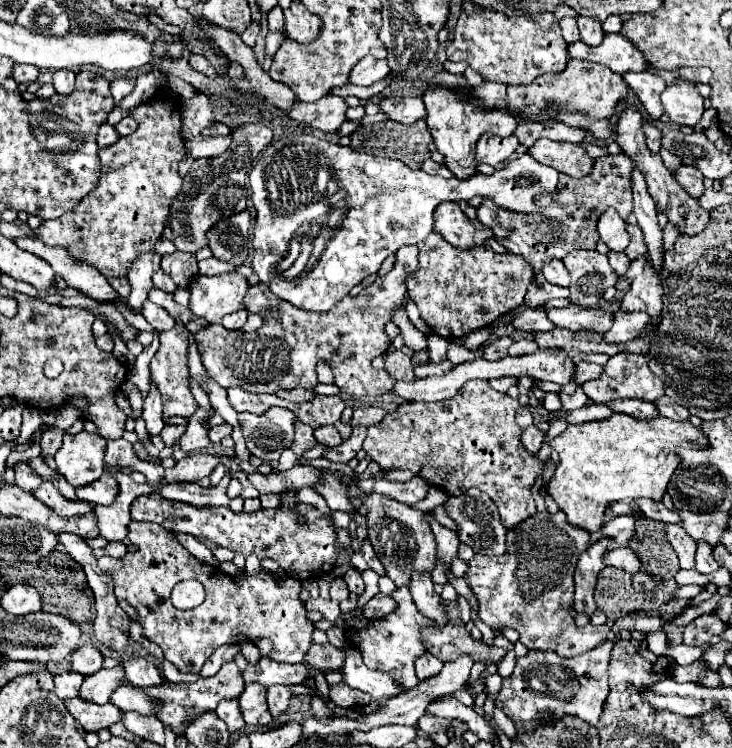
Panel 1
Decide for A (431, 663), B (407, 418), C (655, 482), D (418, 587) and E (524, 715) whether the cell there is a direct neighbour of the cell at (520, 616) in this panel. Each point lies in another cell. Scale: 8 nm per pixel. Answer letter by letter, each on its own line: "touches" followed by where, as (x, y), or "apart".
A: apart
B: touches (522, 521)
C: touches (573, 523)
D: apart
E: touches (567, 657)

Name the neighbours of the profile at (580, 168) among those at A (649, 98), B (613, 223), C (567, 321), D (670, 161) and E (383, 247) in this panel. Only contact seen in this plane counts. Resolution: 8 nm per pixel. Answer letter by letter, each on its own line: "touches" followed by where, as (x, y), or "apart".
A: apart
B: apart
C: apart
D: apart
E: touches (543, 163)

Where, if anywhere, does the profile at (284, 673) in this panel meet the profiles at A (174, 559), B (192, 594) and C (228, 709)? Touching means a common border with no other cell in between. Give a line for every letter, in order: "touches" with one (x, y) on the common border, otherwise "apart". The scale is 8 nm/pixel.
A: touches (284, 662)
B: apart
C: apart

